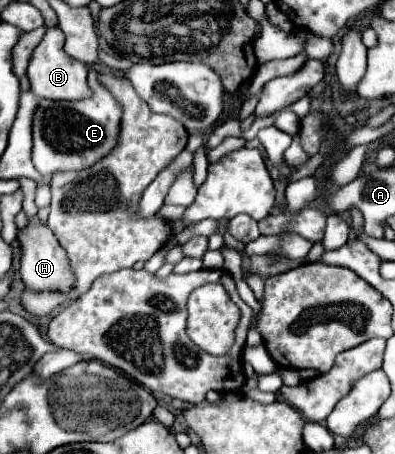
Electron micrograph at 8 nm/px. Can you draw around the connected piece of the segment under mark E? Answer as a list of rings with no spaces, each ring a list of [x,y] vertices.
[[[96,70],[90,72],[88,84],[92,88],[92,98],[80,102],[54,102],[40,100],[34,114],[34,148],[32,162],[42,176],[52,176],[54,172],[84,170],[94,162],[102,160],[118,144],[122,108],[110,90],[100,82]]]

